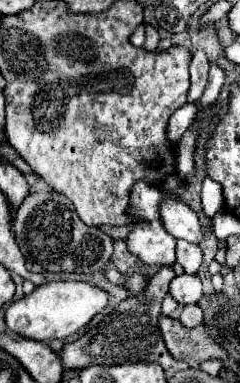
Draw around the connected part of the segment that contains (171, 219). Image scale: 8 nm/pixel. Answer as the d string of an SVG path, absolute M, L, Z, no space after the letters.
M179 199L163 201L161 223L165 225L167 233L175 239L183 239L187 243L197 243L197 245L201 245L203 241L203 229L199 217Z

